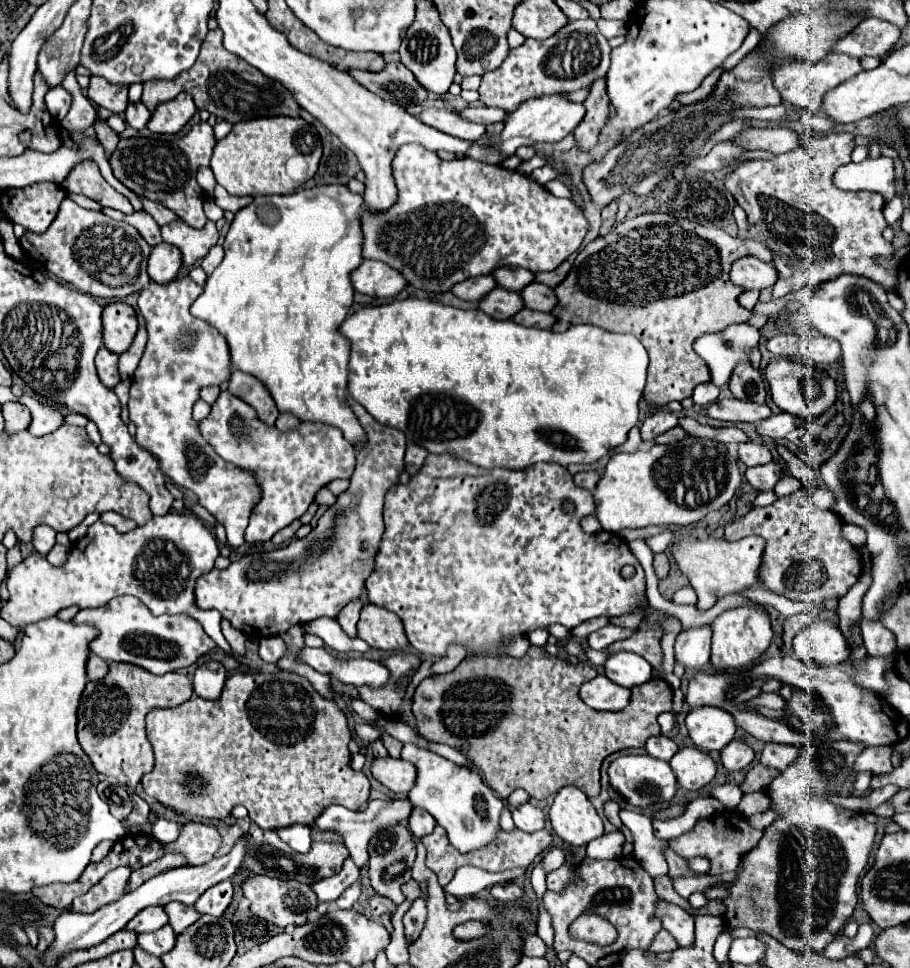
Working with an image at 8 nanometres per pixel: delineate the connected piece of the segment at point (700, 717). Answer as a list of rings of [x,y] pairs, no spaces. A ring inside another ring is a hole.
[[[695,707],[685,719],[691,741],[701,751],[721,751],[735,735],[735,719],[719,707]]]

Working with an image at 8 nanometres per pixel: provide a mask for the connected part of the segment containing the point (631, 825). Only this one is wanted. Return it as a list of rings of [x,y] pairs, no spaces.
[[[621,809],[621,821],[623,825],[631,831],[633,835],[633,845],[635,845],[635,859],[641,863],[641,867],[651,875],[667,875],[667,861],[665,861],[665,851],[669,843],[665,839],[655,837],[651,819],[639,811],[631,809]]]

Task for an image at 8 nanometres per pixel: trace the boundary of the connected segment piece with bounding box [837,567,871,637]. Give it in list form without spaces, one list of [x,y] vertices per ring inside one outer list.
[[[867,567],[865,573],[859,577],[859,581],[847,591],[847,595],[843,595],[839,599],[839,607],[837,607],[839,629],[843,631],[845,637],[851,635],[851,625],[857,623],[861,617],[861,599],[863,599],[869,585],[871,585],[871,571]]]

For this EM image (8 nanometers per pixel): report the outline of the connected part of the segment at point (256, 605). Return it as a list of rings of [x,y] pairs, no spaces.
[[[349,397],[349,403],[359,417],[359,423],[363,425],[367,433],[367,445],[357,451],[357,467],[353,477],[349,479],[349,489],[337,497],[333,505],[323,513],[317,527],[303,539],[291,541],[287,547],[261,553],[261,555],[249,555],[235,563],[231,563],[227,569],[211,569],[209,573],[201,575],[195,581],[195,605],[199,609],[217,609],[229,623],[243,631],[247,637],[271,637],[281,635],[289,629],[289,625],[303,625],[307,621],[313,621],[317,617],[337,617],[339,611],[353,599],[359,599],[365,591],[365,581],[375,569],[375,555],[379,551],[379,543],[385,533],[383,523],[383,505],[385,495],[391,487],[399,483],[399,475],[405,471],[405,435],[397,429],[389,429],[375,421],[367,411]]]

